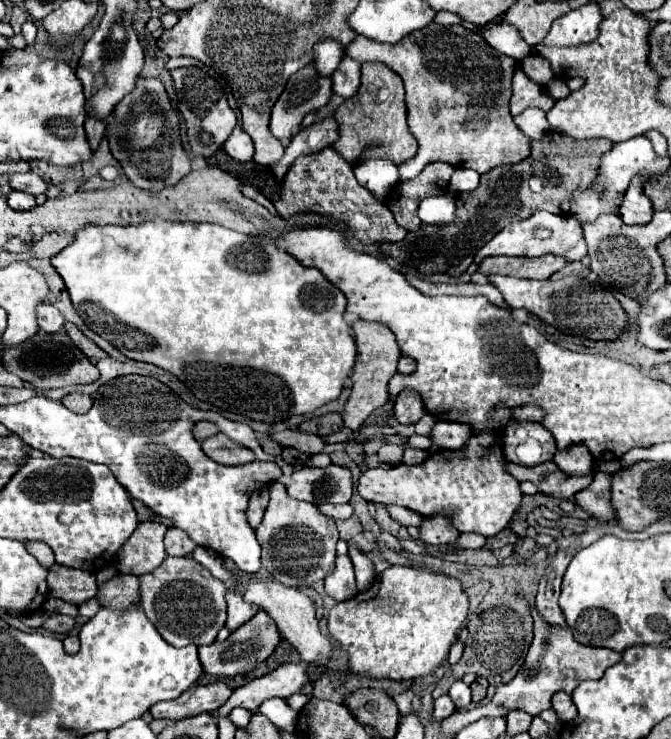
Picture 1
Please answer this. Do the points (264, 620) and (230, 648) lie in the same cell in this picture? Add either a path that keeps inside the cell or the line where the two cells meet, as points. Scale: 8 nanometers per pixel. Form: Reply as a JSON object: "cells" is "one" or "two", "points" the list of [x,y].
{"cells":"one","points":[[254,638],[248,643]]}

